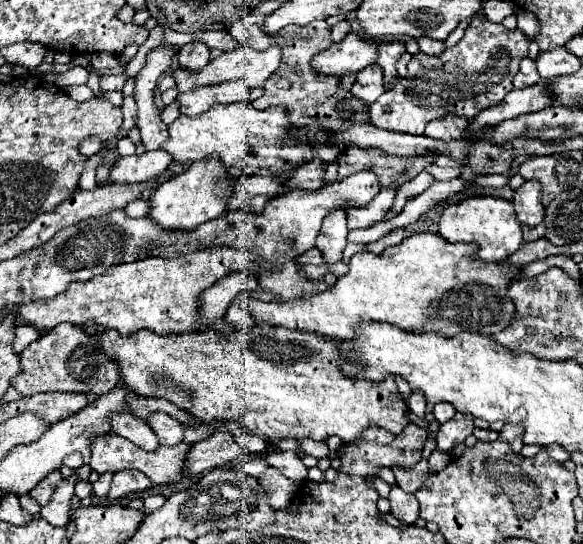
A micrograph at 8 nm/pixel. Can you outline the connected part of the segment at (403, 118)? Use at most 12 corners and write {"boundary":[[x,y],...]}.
{"boundary":[[478,16],[438,56],[370,106],[378,128],[424,134],[430,120],[500,104],[524,32]]}

